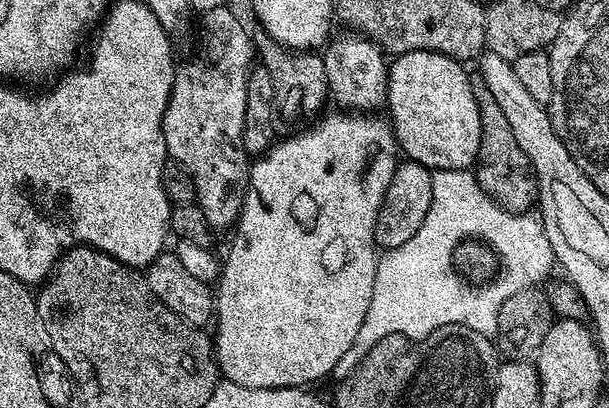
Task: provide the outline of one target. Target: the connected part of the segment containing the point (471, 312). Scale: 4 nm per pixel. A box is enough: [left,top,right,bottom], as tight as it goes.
[331,169,554,379]

